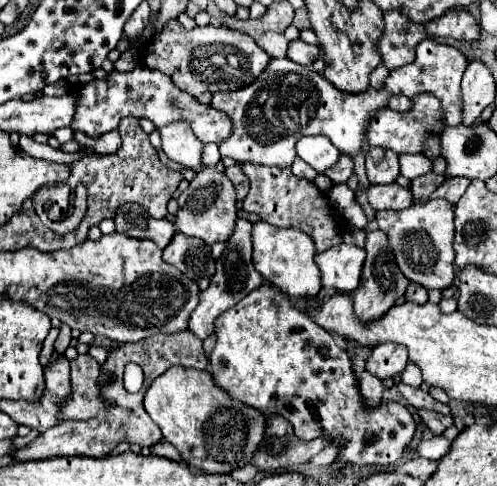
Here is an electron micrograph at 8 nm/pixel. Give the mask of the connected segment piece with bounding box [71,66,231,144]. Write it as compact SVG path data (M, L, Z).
M137 66L131 72L113 70L103 80L95 78L89 84L81 84L75 88L75 98L77 98L77 108L71 122L71 130L83 132L91 138L101 138L105 132L115 130L121 118L125 116L147 118L157 128L175 120L185 120L193 128L197 138L205 144L225 140L231 130L231 122L229 118L225 118L225 114L221 114L219 110L213 110L209 104L199 104L197 98L181 92L169 76L157 70L149 70L145 66Z

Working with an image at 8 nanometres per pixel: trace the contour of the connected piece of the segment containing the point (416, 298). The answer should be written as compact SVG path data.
M409 284L407 292L405 292L405 300L407 302L415 302L415 304L425 304L427 302L427 290L423 286Z

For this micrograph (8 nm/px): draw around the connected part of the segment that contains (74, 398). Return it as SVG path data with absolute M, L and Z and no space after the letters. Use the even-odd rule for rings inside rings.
M89 354L77 356L71 362L71 392L59 406L63 420L89 420L105 408L99 388L101 366Z

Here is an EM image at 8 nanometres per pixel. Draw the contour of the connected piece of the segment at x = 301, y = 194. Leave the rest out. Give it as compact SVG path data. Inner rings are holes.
M241 162L243 174L251 182L251 190L243 200L245 212L255 212L261 216L263 222L269 222L279 228L295 228L313 238L315 250L325 252L331 246L341 244L341 224L335 220L335 210L331 208L327 196L323 194L321 206L321 190L305 180L297 178L291 168L277 168L277 166L259 166L251 162Z

